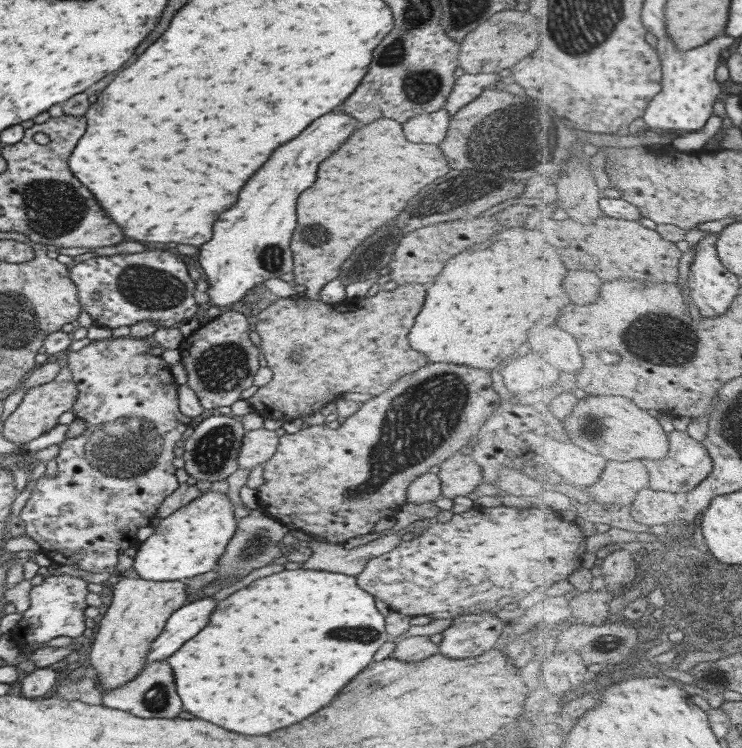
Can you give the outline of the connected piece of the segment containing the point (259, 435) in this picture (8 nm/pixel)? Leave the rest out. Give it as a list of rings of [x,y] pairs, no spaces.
[[[259,428],[255,430],[244,431],[241,447],[237,453],[237,468],[249,470],[253,466],[260,466],[267,462],[274,450],[277,448],[277,431]]]

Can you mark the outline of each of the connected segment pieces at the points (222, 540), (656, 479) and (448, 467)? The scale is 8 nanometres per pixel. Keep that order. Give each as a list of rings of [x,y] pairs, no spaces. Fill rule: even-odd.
[[[208,490],[162,518],[154,532],[135,551],[133,570],[139,578],[153,582],[186,581],[209,572],[221,558],[236,529],[233,505],[227,494]]]
[[[673,430],[668,433],[668,437],[670,451],[665,458],[657,461],[644,460],[647,468],[651,470],[649,473],[650,487],[653,490],[668,493],[691,492],[713,472],[714,459],[702,441],[694,440],[686,431]]]
[[[459,452],[446,458],[438,467],[436,475],[440,480],[440,497],[443,498],[467,496],[475,491],[483,478],[479,464]]]

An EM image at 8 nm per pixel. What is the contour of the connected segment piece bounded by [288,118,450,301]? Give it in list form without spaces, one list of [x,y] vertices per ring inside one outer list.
[[[379,118],[359,130],[355,130],[335,154],[327,156],[317,170],[317,180],[311,188],[303,190],[297,200],[297,226],[293,229],[289,249],[292,253],[293,282],[304,286],[304,297],[319,300],[319,288],[339,277],[340,265],[354,252],[367,236],[377,232],[381,226],[391,224],[399,212],[405,210],[407,202],[427,184],[449,172],[444,153],[433,144],[413,144],[403,138],[395,120]]]

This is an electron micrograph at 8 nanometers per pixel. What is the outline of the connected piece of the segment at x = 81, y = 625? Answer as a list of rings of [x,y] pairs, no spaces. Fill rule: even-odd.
[[[47,575],[40,584],[32,586],[28,592],[29,607],[21,614],[16,628],[21,628],[22,641],[18,644],[20,652],[18,659],[24,656],[26,651],[31,651],[37,645],[45,645],[45,642],[67,636],[75,638],[82,635],[87,627],[84,619],[84,610],[87,608],[85,596],[87,588],[85,580],[70,575]]]

